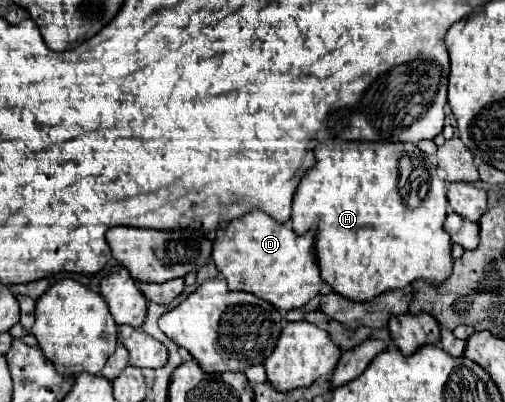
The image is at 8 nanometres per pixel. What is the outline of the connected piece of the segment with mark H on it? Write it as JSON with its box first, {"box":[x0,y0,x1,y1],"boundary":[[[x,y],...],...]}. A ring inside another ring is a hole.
{"box":[293,138,451,302],"boundary":[[[331,138],[320,142],[314,149],[317,164],[301,178],[293,198],[293,230],[299,230],[299,220],[317,232],[315,256],[321,270],[321,278],[333,292],[357,300],[369,302],[375,296],[405,288],[415,280],[427,280],[429,284],[441,284],[451,276],[451,240],[443,230],[447,216],[447,186],[433,160],[413,144],[401,142],[354,142]],[[425,186],[425,198],[403,198],[401,194],[417,192]]]}

